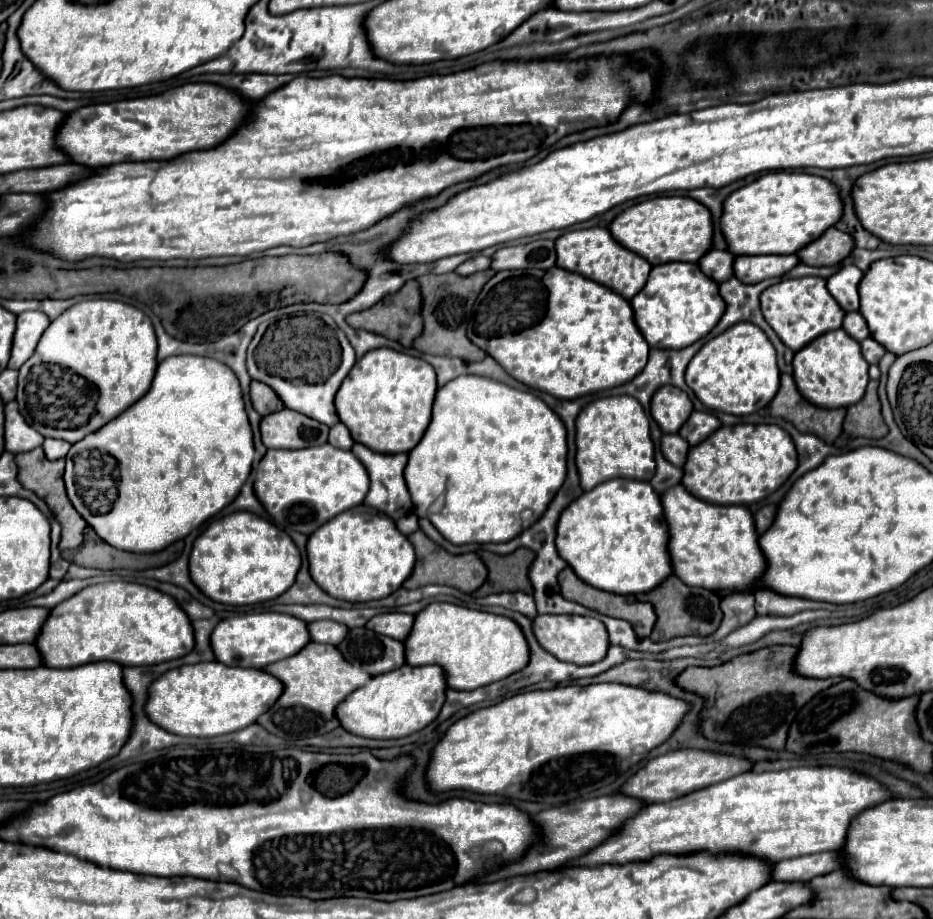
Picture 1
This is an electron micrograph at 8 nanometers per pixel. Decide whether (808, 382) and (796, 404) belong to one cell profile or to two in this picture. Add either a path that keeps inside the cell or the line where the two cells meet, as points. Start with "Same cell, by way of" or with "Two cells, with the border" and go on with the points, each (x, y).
Two cells, with the border (791, 374), (798, 391), (812, 405), (823, 407), (824, 409), (847, 408)

